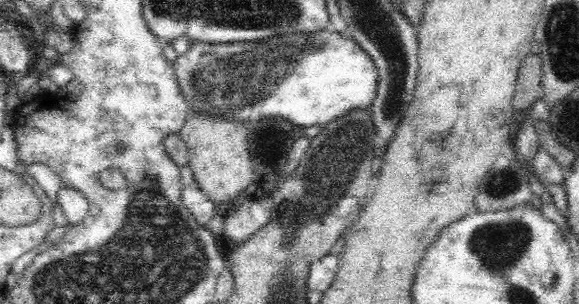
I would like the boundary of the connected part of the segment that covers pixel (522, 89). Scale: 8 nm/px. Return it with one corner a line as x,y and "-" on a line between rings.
531,53
521,62
516,79
516,90
512,97
512,107
519,114
542,96
541,56

